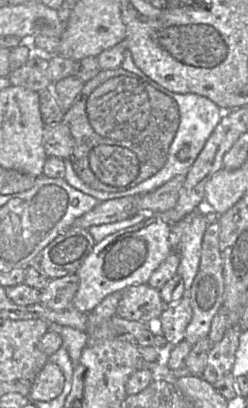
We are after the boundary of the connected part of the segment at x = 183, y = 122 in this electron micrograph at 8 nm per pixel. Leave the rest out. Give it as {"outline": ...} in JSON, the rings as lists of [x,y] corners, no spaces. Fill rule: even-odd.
{"outline":[[[127,49],[124,51],[124,60],[120,67],[138,75],[144,81],[150,84],[153,88],[170,96],[177,103],[179,108],[180,123],[176,135],[172,141],[172,143],[174,144],[172,146],[171,155],[177,155],[177,153],[183,148],[184,150],[186,150],[186,152],[188,152],[188,157],[186,160],[182,161],[180,158],[177,158],[177,163],[181,164],[182,168],[186,168],[187,172],[193,164],[193,162],[195,161],[195,159],[197,158],[200,151],[202,150],[206,141],[220,122],[225,111],[223,111],[219,106],[217,106],[213,101],[211,101],[205,96],[201,96],[194,93],[175,93],[161,86],[157,82],[153,81],[135,65],[132,55],[130,51]]]}

